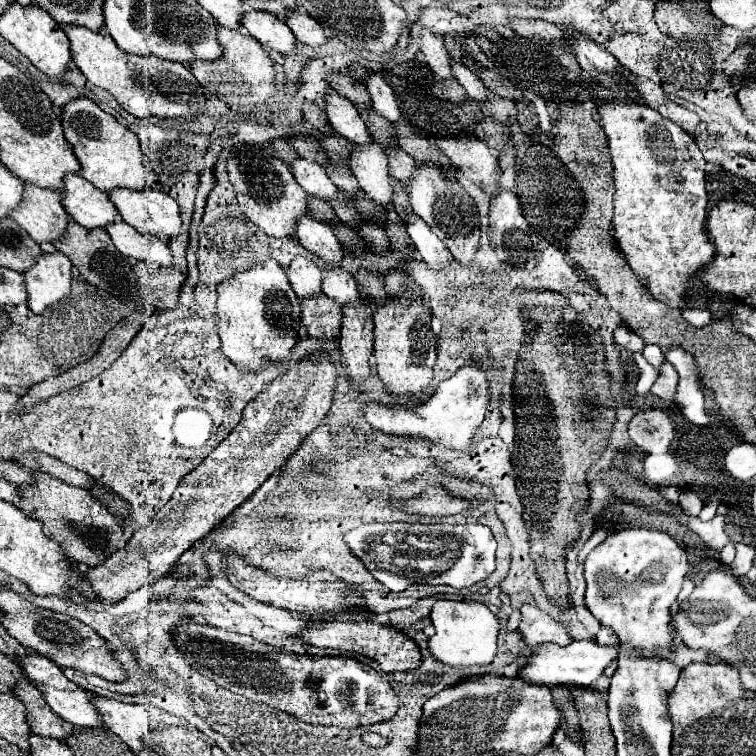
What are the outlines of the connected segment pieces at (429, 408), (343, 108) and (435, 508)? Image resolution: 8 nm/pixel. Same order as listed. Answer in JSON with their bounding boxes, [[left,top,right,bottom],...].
[[362,364,490,450],[326,94,372,146],[406,486,470,516]]

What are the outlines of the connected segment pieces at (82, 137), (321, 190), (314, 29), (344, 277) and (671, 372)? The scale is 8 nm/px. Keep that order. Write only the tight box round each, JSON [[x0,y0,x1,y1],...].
[[62,98,158,192],[290,158,338,202],[286,10,328,48],[322,268,360,306],[650,362,678,400]]

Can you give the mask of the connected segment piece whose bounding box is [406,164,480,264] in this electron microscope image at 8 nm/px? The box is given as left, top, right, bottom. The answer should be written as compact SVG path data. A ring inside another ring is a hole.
M418 164L416 172L414 172L414 180L412 180L412 184L406 186L406 190L408 190L414 212L424 222L428 222L430 230L448 246L452 256L462 264L470 264L478 250L480 220L478 220L478 210L476 210L474 202L470 198L460 198L460 184L446 182L440 176L438 168L434 168L434 166Z

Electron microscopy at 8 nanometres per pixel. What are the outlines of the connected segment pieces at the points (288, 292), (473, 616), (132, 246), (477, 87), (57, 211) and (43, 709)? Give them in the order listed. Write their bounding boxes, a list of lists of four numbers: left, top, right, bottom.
[[218,260,300,372],[428,600,500,668],[106,222,174,266],[452,62,488,102],[10,184,68,244],[20,690,74,742]]

